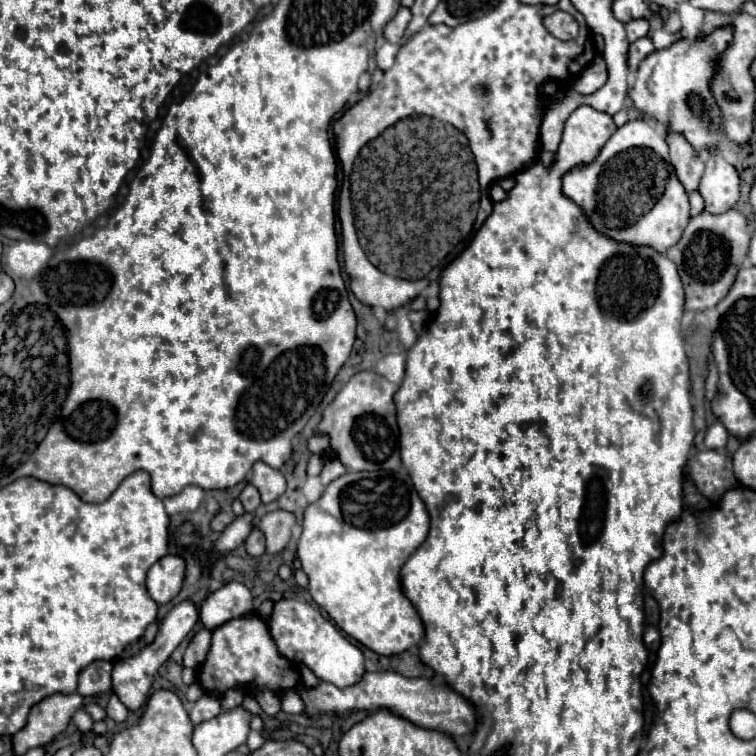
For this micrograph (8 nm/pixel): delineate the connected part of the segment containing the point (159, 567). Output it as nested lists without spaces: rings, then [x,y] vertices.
[[[166,555],[150,567],[146,577],[146,589],[158,605],[164,605],[178,595],[182,579],[184,579],[184,559],[178,555]]]

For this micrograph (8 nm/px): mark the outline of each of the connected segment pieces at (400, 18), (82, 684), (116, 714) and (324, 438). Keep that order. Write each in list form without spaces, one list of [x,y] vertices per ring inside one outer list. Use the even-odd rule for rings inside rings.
[[[400,7],[400,11],[394,15],[394,19],[386,25],[384,29],[384,37],[390,41],[390,43],[402,43],[404,41],[404,33],[406,33],[406,27],[410,23],[410,9],[408,7]]]
[[[94,661],[88,667],[84,667],[78,675],[78,693],[84,697],[108,693],[112,689],[110,671],[112,671],[110,661]]]
[[[112,693],[110,695],[110,701],[108,701],[108,707],[106,707],[106,713],[110,719],[114,719],[116,723],[124,723],[126,717],[128,717],[128,709],[120,703],[120,699]]]
[[[314,433],[308,439],[308,449],[312,453],[328,453],[330,451],[330,437],[326,433]]]

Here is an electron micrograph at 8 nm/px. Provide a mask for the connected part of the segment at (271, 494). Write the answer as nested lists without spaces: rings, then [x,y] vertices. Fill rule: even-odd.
[[[256,461],[252,467],[250,483],[260,491],[262,503],[270,503],[278,499],[286,491],[286,479],[278,469],[272,469],[270,465]]]

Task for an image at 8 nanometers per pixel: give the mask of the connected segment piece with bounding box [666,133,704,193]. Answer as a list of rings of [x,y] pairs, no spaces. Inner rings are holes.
[[[668,133],[666,141],[670,147],[670,163],[676,171],[678,181],[684,185],[686,193],[696,191],[704,173],[704,161],[694,153],[694,149],[686,143],[682,135]]]

